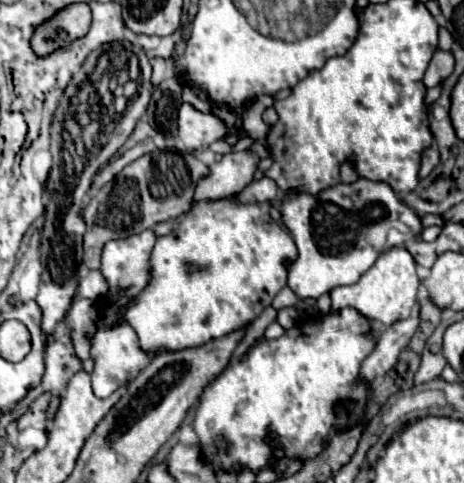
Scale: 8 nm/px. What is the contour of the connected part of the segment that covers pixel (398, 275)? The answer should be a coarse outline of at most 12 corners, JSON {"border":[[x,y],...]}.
{"border":[[384,252],[352,286],[330,292],[332,308],[356,308],[386,326],[416,306],[416,262]]}

